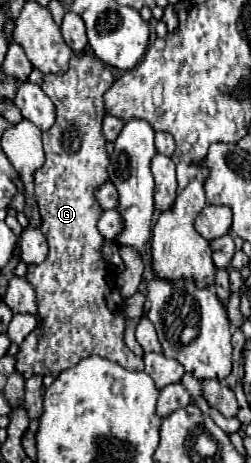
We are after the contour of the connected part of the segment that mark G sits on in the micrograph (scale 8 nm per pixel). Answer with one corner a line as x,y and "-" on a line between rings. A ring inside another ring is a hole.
86,53
82,57
72,57
70,67
62,75
48,73
44,75
42,91
52,99
56,105
56,123
50,131
44,133
44,153
46,163
34,173
34,195
40,209
40,227
48,239
50,253
42,265
28,265
24,279
36,291
36,305
38,305
38,327
22,341
16,353
16,371
24,375
24,379
32,375
54,375
58,377
64,369
74,367
86,355
100,355
110,361
116,361
128,371
144,371
144,361
136,357
124,343
124,329
126,329
126,315
120,311
110,311
106,307
106,299
112,293
108,263
102,255
104,237
100,235
96,223
102,215
102,207
96,201
96,191
108,181
108,153
106,141
102,135
102,119
106,115
104,109
104,93
114,83
110,65
102,63
98,57

